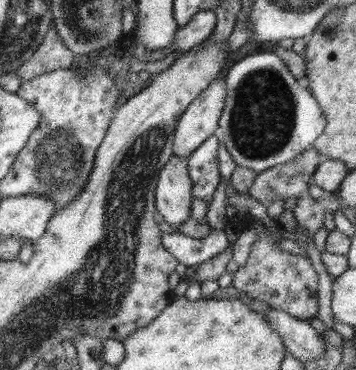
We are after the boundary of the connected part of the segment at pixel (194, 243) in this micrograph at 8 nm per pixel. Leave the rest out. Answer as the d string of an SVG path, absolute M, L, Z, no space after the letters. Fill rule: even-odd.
M224 229L211 230L209 235L201 239L189 237L179 231L163 232L161 243L179 263L187 267L200 265L218 253L223 253L231 245Z

